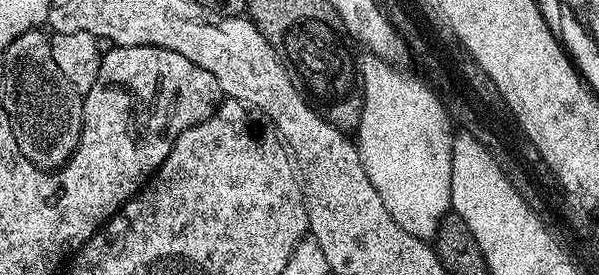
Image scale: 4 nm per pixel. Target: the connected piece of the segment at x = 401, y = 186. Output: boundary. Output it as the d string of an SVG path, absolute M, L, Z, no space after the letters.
M367 52L364 53L364 58L361 57L357 62L357 74L361 79L361 89L363 92L363 107L361 108L361 116L359 117L359 124L357 127L357 135L359 134L359 138L357 137L357 145L359 148L359 155L361 156L361 164L365 168L365 176L369 176L369 184L373 184L373 188L377 188L377 196L381 196L381 204L385 204L385 208L389 212L389 216L393 220L397 220L397 224L401 224L401 228L405 228L405 232L409 232L413 236L417 236L418 238L422 238L424 240L434 239L435 233L439 230L439 225L441 224L441 220L447 215L447 213L451 210L451 190L450 190L450 164L451 164L451 145L452 138L450 134L450 124L447 118L444 118L443 109L441 109L441 102L436 99L434 96L434 89L431 88L430 85L422 77L419 78L410 78L407 74L402 74L399 70L394 70L393 67L390 66L389 63L386 62L385 59L379 58L383 56L376 56L374 53Z

